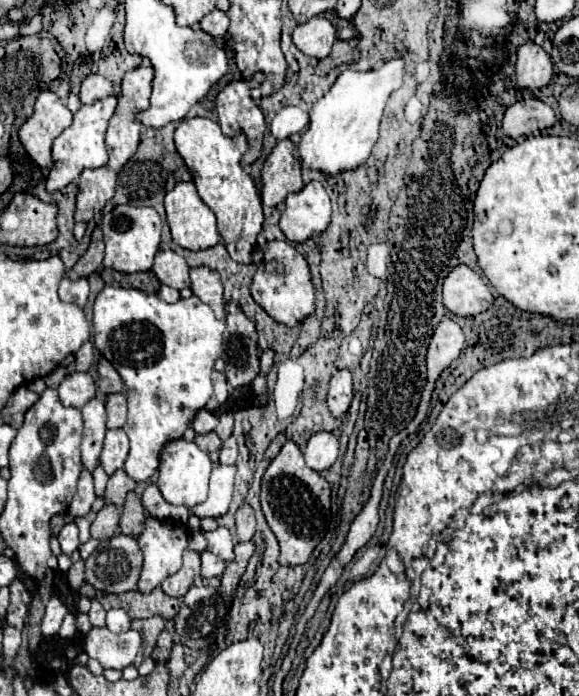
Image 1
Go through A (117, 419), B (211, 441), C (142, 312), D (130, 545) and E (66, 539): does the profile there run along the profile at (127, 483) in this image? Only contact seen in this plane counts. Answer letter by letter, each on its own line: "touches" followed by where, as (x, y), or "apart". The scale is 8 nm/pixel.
A: apart
B: apart
C: touches (129, 475)
D: apart
E: apart

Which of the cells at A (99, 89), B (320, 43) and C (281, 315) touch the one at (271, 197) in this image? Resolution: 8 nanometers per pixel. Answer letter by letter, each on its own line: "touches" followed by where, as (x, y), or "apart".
A: apart
B: apart
C: apart

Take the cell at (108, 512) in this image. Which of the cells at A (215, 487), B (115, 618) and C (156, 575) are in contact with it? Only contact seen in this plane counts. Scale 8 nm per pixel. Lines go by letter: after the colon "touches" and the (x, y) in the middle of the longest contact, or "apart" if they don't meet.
A: apart
B: apart
C: apart

